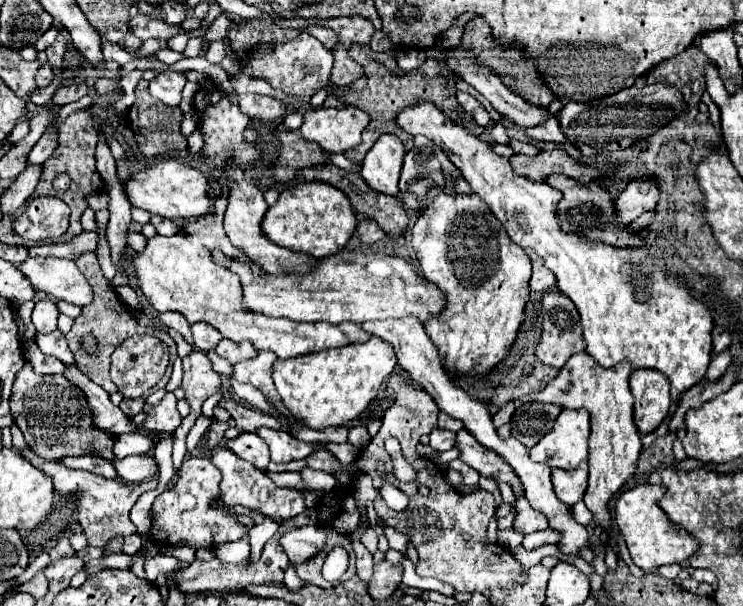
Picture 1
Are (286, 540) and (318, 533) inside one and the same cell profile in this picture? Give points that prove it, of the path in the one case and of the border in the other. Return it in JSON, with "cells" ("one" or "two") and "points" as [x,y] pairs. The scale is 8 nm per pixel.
{"cells":"one","points":[[303,537]]}

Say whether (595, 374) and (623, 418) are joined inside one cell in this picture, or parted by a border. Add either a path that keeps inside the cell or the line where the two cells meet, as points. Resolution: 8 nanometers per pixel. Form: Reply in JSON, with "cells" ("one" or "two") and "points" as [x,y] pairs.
{"cells":"one","points":[[602,384],[616,407],[624,415]]}

